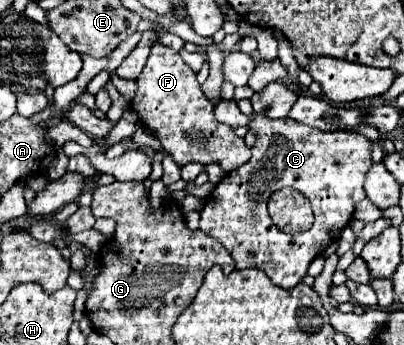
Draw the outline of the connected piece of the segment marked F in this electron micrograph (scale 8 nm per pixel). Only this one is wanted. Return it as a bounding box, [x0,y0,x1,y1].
[131,41,251,173]

